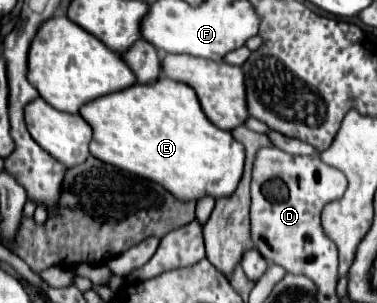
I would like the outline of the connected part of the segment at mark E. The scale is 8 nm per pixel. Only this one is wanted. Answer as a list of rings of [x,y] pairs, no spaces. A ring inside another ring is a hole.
[[[160,76],[156,82],[134,84],[134,88],[90,100],[79,113],[94,132],[92,156],[158,182],[180,200],[198,200],[204,194],[230,196],[242,178],[242,144],[236,144],[230,132],[216,128],[204,116],[196,92],[188,84]]]

